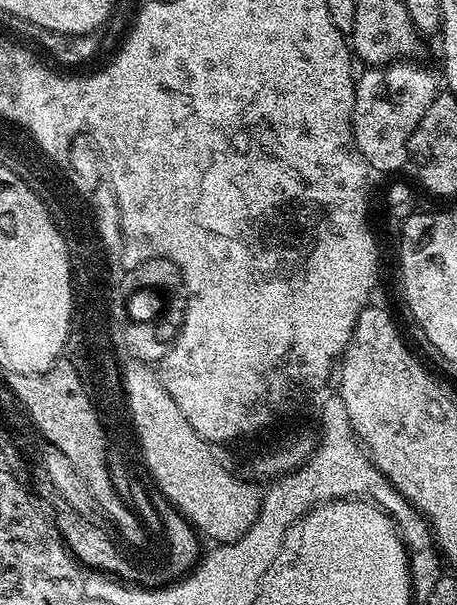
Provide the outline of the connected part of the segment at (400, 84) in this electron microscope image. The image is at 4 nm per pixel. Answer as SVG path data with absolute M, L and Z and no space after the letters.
M396 62L371 66L355 82L355 101L351 115L351 135L357 150L366 153L367 159L378 165L381 174L395 172L408 163L407 143L417 130L425 110L436 98L441 84L427 68L415 62Z

